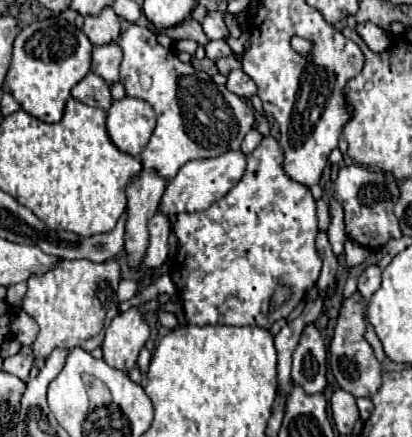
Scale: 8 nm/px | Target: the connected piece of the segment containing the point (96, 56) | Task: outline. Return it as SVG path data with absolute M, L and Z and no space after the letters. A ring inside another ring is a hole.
M118 43L94 47L94 51L92 51L92 73L100 75L108 85L112 85L118 81L120 61L122 61L122 51L120 51Z

